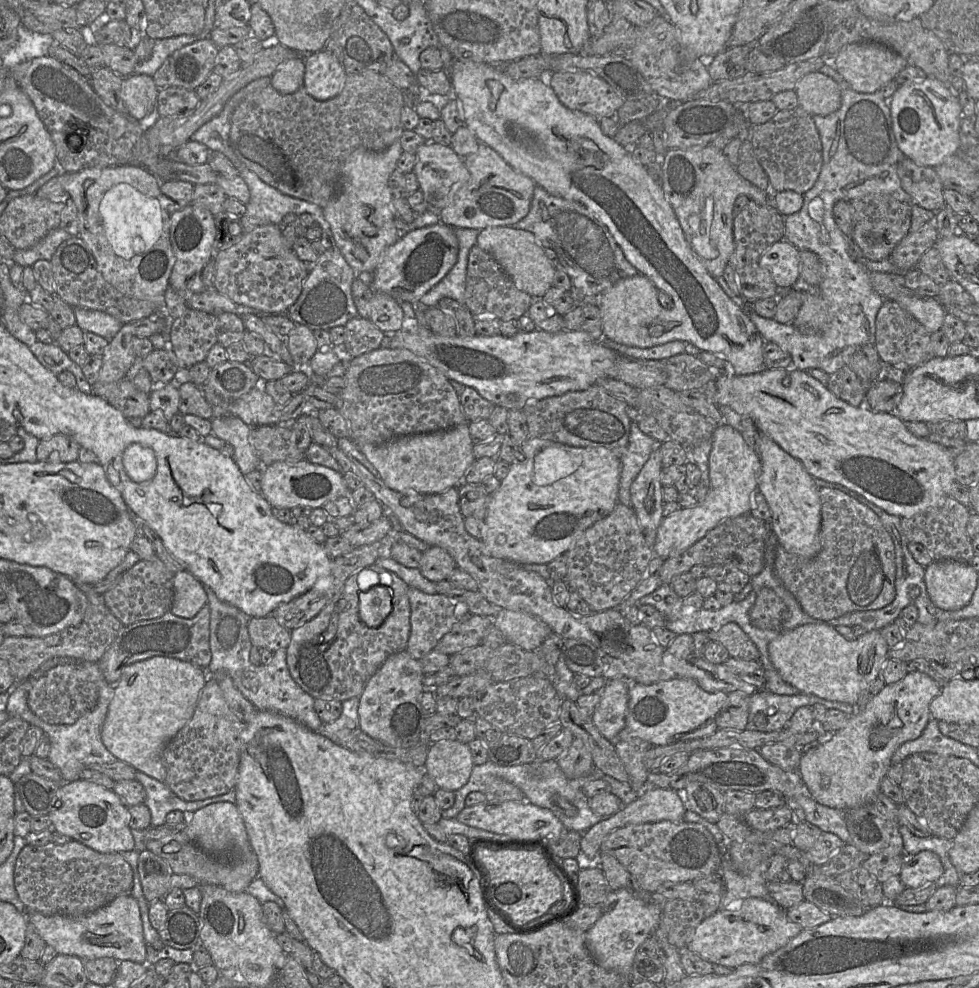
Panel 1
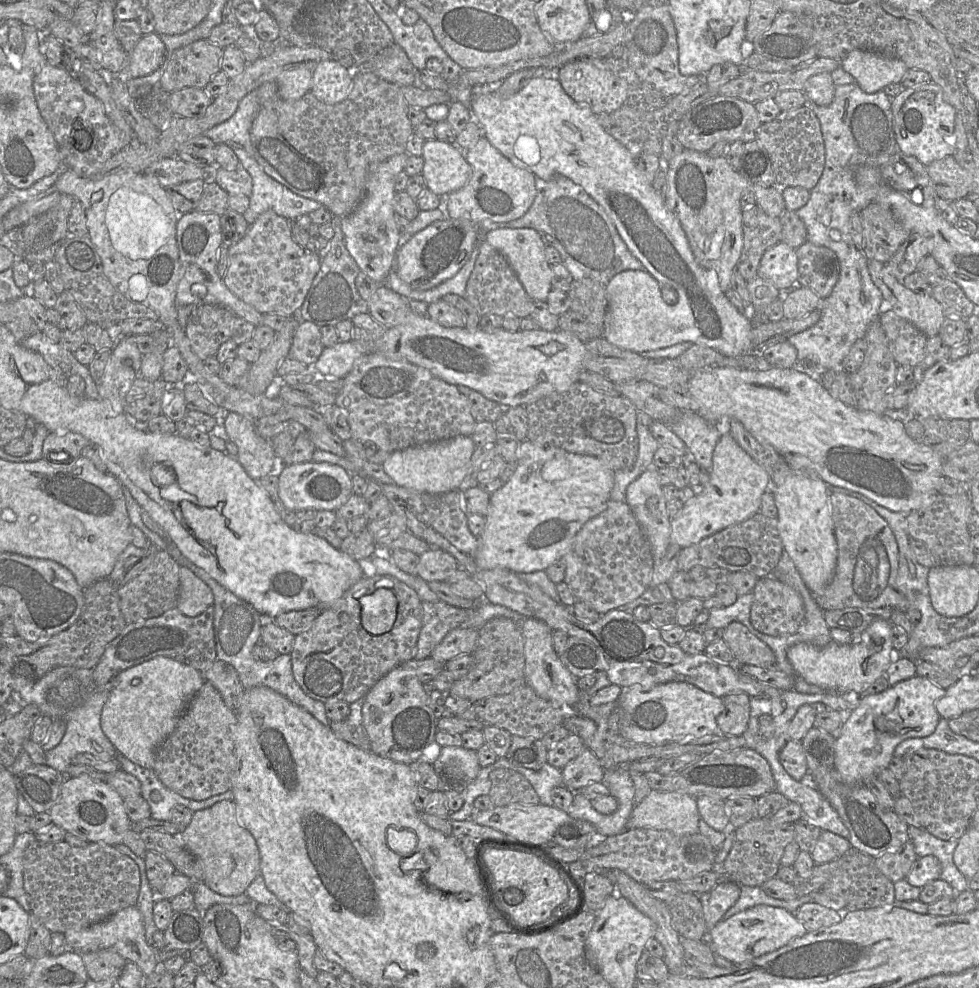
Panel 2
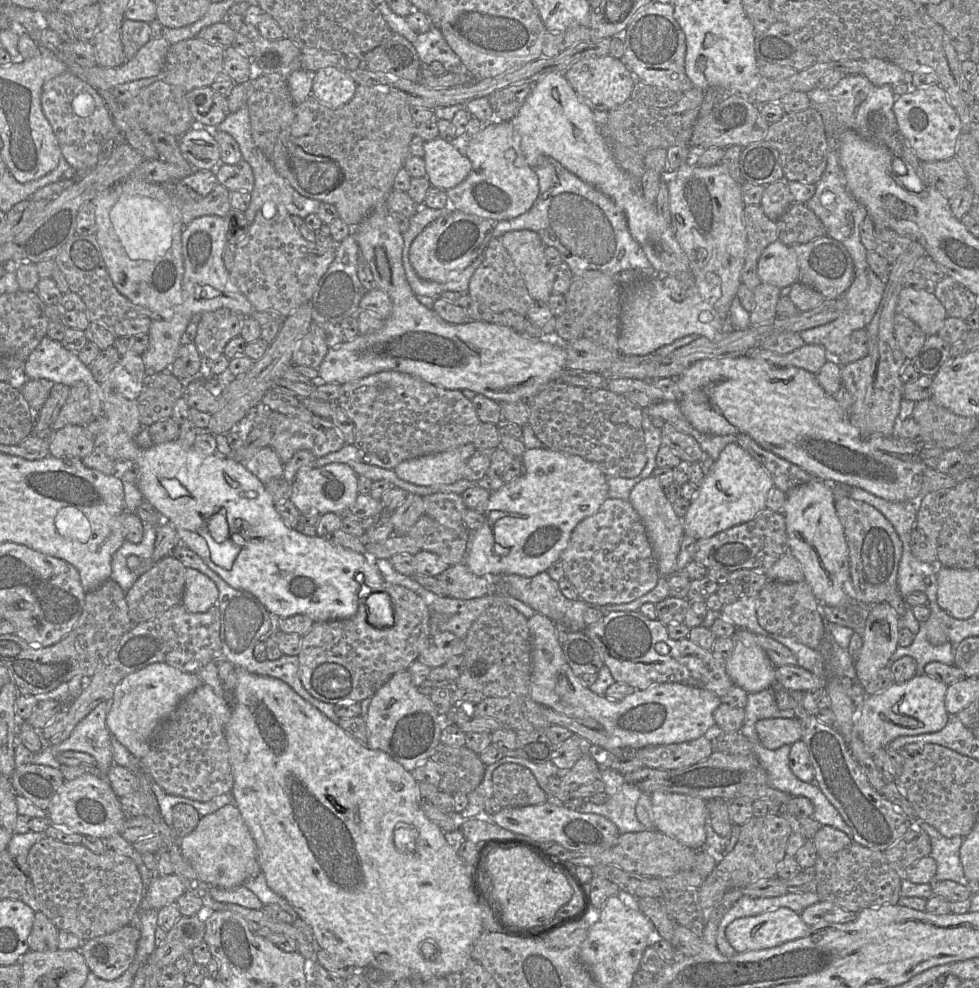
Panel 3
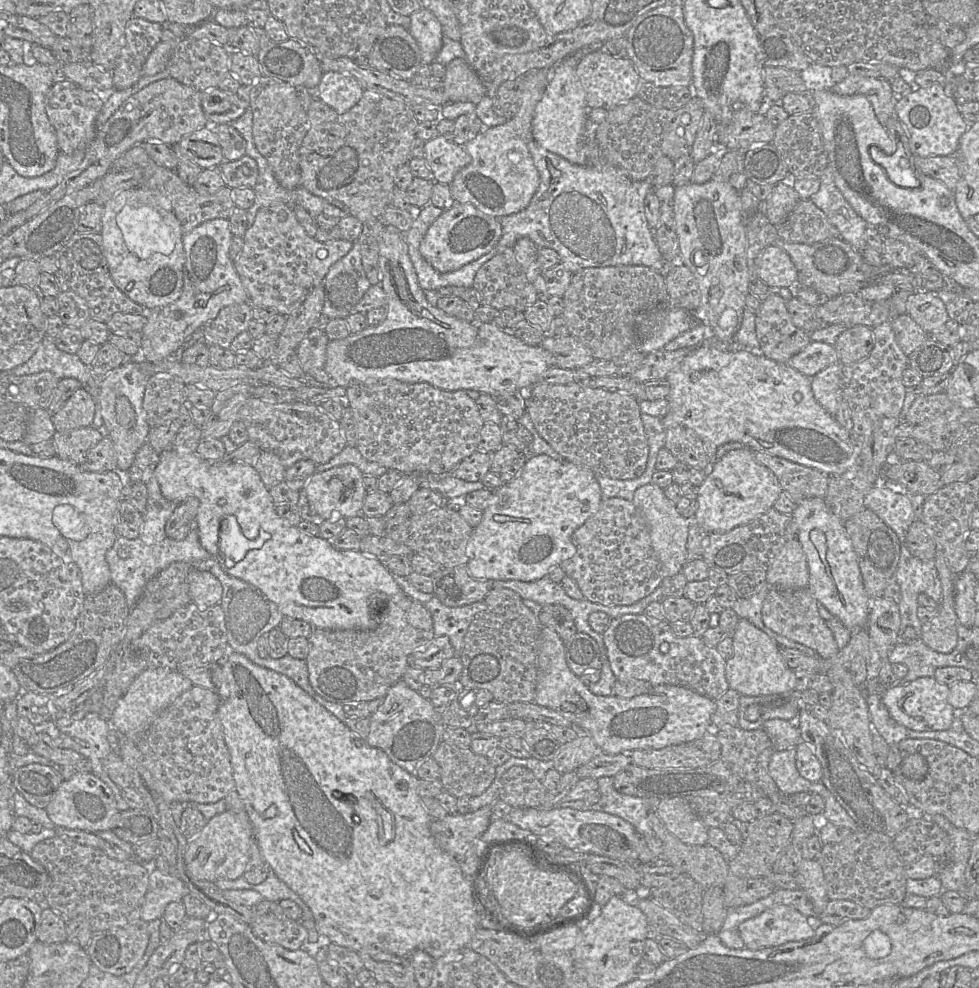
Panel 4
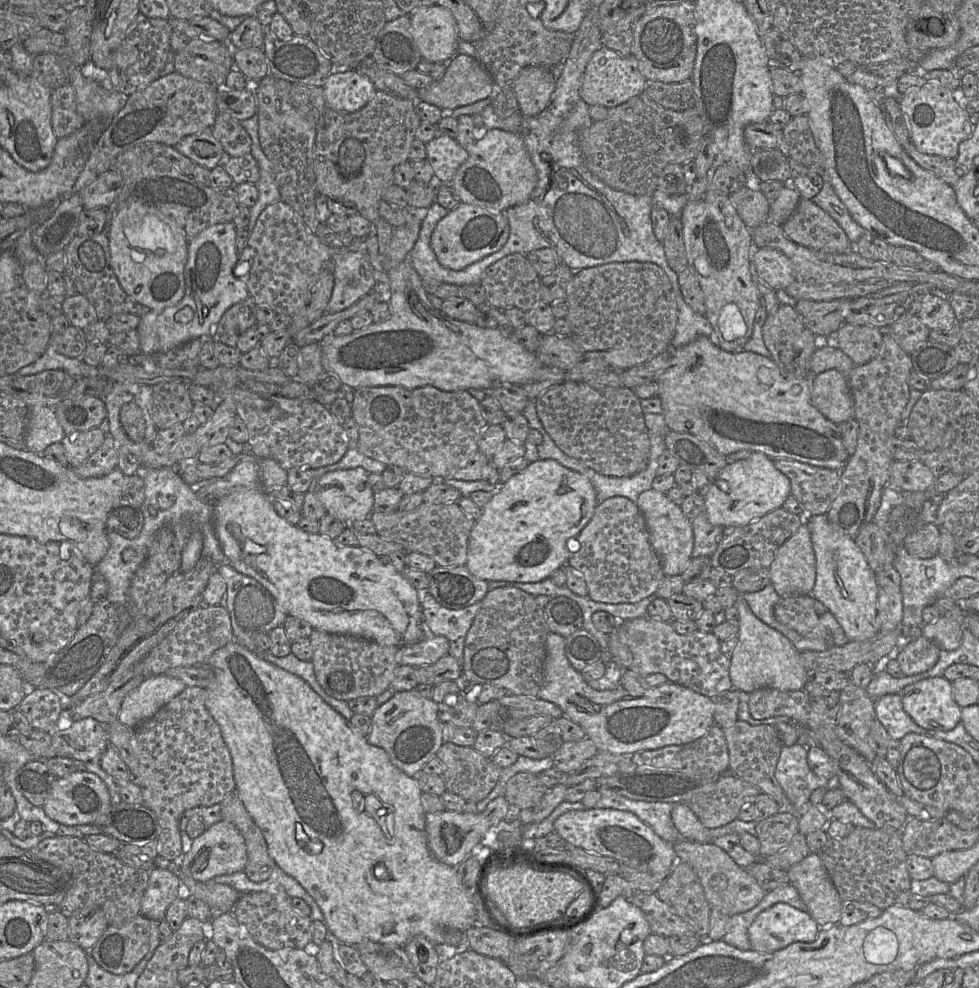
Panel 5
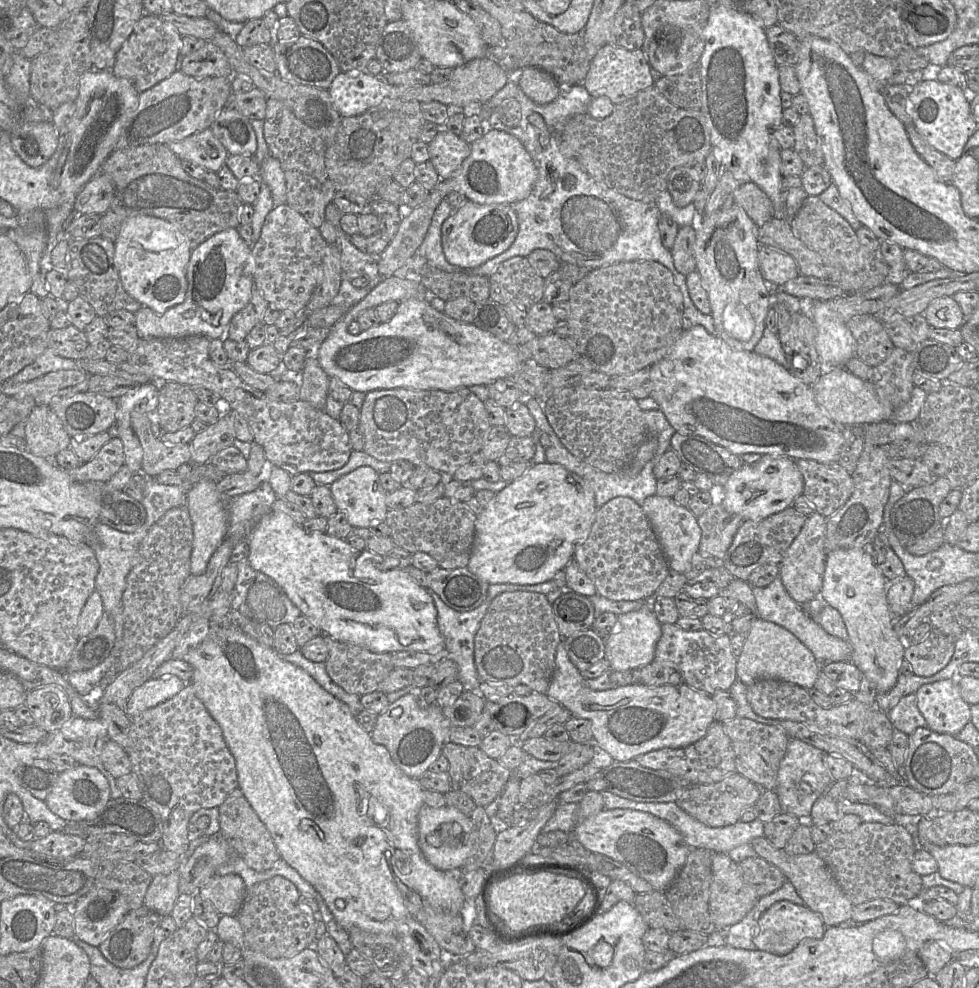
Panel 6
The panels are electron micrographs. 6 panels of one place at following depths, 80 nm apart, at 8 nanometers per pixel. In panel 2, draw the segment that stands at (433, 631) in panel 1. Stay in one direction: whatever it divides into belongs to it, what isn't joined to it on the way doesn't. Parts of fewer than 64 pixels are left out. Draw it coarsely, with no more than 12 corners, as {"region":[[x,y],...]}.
{"region":[[422,601],[415,660],[468,617],[468,610]]}

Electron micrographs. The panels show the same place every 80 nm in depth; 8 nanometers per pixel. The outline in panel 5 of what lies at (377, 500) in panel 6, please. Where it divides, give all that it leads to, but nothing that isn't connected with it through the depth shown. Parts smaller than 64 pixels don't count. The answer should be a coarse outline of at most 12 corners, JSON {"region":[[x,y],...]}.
{"region":[[362,467],[314,480],[327,514],[370,518],[374,492]]}

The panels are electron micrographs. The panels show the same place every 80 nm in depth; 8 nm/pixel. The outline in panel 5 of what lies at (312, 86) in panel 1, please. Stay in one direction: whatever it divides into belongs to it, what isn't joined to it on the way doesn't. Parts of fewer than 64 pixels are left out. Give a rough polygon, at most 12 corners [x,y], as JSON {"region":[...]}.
{"region":[[334,70],[322,88],[327,107],[359,111],[377,92],[357,70]]}

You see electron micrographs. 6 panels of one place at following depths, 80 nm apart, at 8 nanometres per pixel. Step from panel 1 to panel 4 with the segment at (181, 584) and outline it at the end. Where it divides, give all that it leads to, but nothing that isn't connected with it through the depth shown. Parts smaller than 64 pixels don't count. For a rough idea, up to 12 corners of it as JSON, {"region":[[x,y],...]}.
{"region":[[191,569],[191,603],[206,610],[220,603],[223,587],[211,573]]}

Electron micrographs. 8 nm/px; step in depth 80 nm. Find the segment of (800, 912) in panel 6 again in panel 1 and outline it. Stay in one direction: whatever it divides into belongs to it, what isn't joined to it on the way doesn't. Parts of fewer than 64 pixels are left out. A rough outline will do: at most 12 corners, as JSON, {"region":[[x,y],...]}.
{"region":[[747,898],[705,917],[687,948],[736,969],[757,964],[802,927]]}

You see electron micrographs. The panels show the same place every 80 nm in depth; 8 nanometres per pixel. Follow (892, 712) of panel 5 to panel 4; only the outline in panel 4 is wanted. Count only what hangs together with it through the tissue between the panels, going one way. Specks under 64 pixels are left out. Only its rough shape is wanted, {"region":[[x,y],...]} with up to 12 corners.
{"region":[[882,694],[866,697],[872,730],[889,746],[914,738],[889,714]]}

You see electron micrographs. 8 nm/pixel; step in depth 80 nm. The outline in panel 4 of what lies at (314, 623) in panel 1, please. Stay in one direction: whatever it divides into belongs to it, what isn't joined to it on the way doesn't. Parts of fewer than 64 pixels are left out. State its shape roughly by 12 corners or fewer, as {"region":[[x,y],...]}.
{"region":[[391,597],[372,630],[313,629],[310,685],[341,705],[384,698],[432,616]]}

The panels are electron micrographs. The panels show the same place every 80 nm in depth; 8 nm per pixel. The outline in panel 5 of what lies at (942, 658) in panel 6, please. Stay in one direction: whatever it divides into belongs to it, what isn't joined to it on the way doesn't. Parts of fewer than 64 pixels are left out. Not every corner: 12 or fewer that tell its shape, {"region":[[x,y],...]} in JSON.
{"region":[[921,636],[897,654],[904,676],[925,672],[940,647]]}

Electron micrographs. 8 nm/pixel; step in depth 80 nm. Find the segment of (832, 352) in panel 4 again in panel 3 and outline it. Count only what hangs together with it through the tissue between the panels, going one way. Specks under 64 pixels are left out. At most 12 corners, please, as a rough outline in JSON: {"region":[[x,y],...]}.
{"region":[[805,344],[784,355],[761,348],[746,355],[774,366],[816,374],[830,358],[824,347]]}

